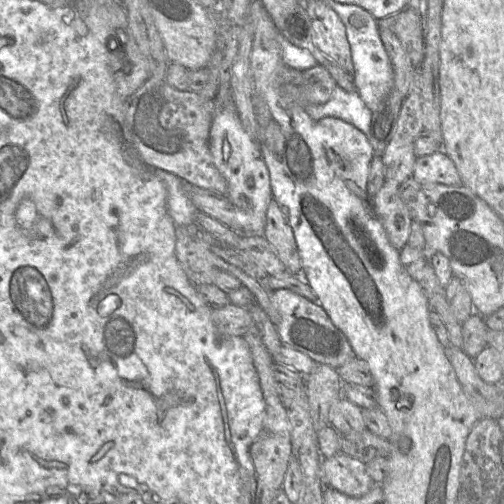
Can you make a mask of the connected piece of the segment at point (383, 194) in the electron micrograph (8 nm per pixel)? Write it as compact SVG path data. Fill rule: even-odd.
M385 180L373 198L373 207L390 243L401 251L408 242L412 216L410 208L400 197L399 186L393 180Z

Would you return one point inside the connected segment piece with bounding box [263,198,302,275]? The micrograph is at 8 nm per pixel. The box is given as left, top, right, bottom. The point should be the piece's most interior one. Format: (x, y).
(279, 234)

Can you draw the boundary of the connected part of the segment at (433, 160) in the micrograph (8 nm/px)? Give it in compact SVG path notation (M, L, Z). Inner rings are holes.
M443 149L430 155L418 157L412 177L422 186L432 184L463 185L454 162Z

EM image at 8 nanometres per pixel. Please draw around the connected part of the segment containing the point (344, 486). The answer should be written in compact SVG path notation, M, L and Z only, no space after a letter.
M343 453L323 458L321 472L327 487L351 497L367 494L374 485L366 464Z

